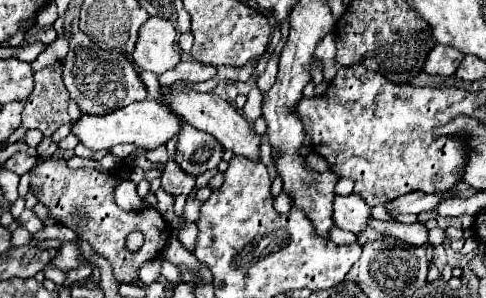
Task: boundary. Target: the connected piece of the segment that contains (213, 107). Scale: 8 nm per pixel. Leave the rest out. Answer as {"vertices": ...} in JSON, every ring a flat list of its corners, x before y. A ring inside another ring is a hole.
{"vertices":[[164,89,164,103,174,109,174,113,182,115,190,125,198,127,200,131,206,131,214,135,224,149,230,149,234,155,248,157,250,161,260,159,260,145,262,137,254,133,246,117,242,117,226,99,218,97,216,93,196,93,196,91,184,91,184,93,172,93,170,89]]}

